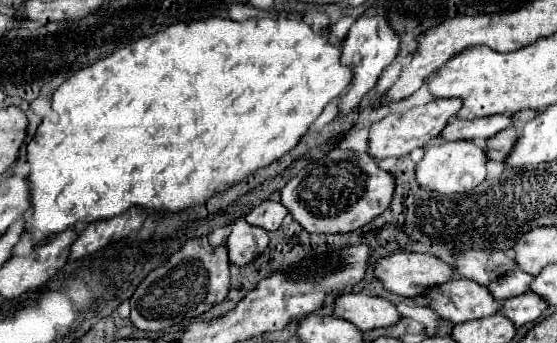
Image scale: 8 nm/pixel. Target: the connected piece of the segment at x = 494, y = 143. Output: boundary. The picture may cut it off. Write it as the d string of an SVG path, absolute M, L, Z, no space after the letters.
M507 128L507 130L495 134L495 136L489 138L487 144L485 144L487 158L489 158L489 160L503 162L503 160L507 158L507 154L513 150L513 146L515 146L517 140L519 140L519 132L517 132L517 128Z

